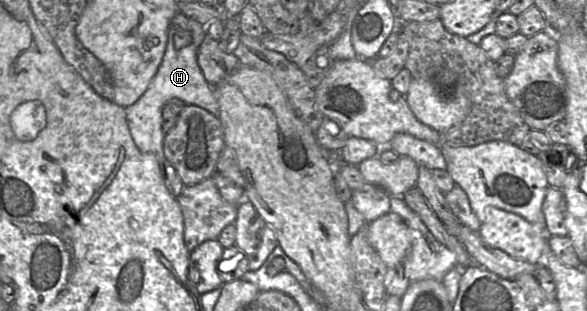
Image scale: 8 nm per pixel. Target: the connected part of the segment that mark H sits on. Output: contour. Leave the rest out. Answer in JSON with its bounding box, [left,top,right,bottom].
[125,19,219,171]

